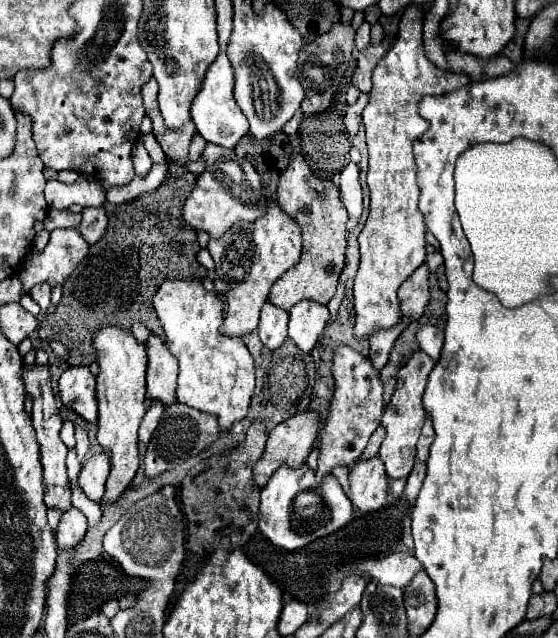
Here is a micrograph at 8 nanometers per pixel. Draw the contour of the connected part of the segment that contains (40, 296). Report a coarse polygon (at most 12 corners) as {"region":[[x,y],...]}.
{"region":[[47,283],[35,285],[33,301],[43,313],[51,309],[51,287]]}

